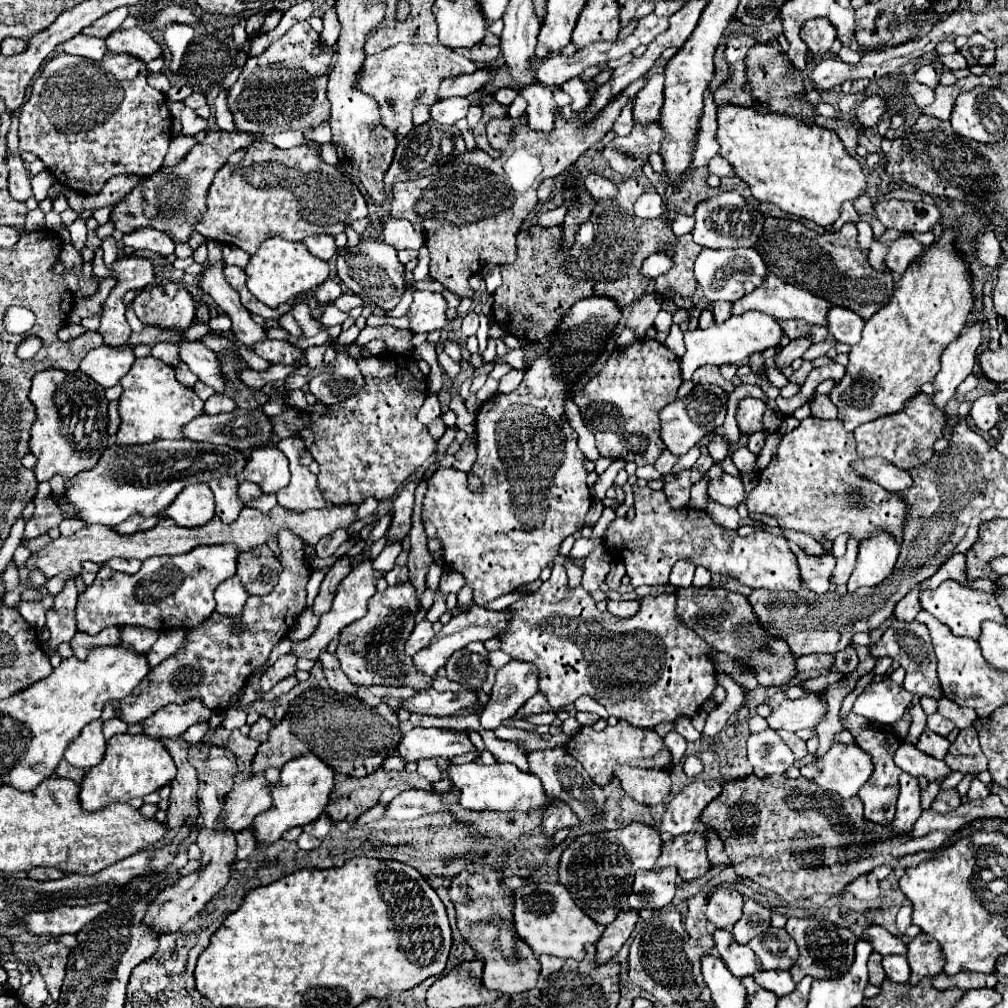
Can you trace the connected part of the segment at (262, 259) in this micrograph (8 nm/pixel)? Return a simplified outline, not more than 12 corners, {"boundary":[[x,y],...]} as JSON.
{"boundary":[[269,237],[249,257],[249,291],[275,309],[321,285],[329,265]]}

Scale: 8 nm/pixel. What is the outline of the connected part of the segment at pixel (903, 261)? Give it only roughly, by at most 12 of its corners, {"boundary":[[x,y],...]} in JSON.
{"boundary":[[909,233],[891,243],[885,263],[903,275],[923,245]]}

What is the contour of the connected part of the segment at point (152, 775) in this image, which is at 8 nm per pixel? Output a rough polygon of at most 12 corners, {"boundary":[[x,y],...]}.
{"boundary":[[113,735],[85,773],[85,811],[145,797],[177,769],[159,739]]}

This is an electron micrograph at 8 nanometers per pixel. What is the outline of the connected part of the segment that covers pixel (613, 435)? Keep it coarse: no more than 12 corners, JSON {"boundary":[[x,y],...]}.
{"boundary":[[655,339],[613,351],[575,393],[601,457],[653,465],[677,355]]}

